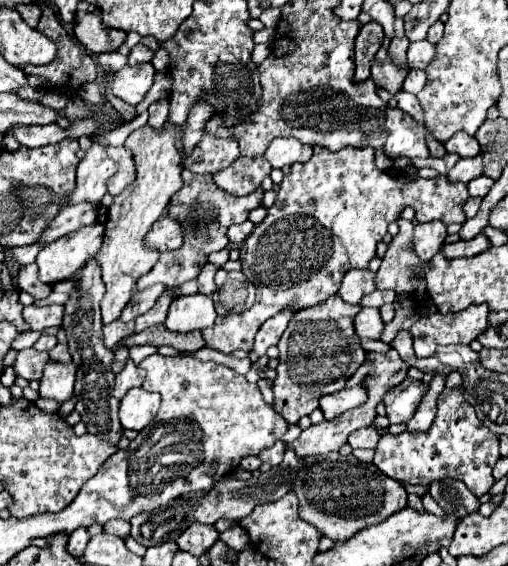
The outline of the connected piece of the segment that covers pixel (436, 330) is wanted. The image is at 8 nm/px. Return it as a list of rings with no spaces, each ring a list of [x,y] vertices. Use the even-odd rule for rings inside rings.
[[[469,306],[459,314],[441,316],[439,312],[421,316],[413,326],[413,346],[417,358],[429,358],[443,344],[471,344],[487,328],[489,308]]]

